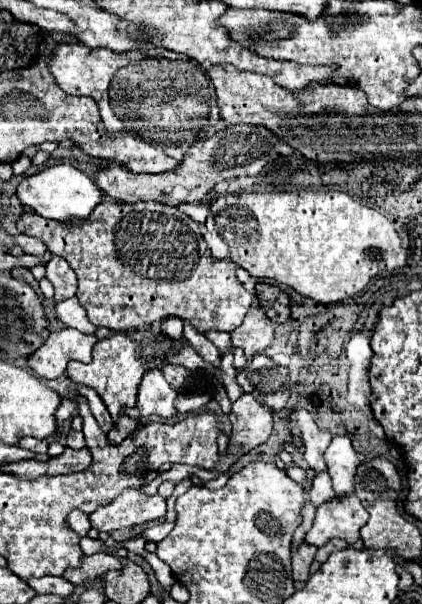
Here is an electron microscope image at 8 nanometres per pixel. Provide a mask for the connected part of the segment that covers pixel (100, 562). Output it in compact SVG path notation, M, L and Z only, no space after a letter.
M97 553L97 555L85 557L85 565L81 565L81 569L69 569L69 573L65 573L65 579L71 581L73 585L85 585L93 579L101 579L107 571L121 569L121 567L123 565L115 555Z

